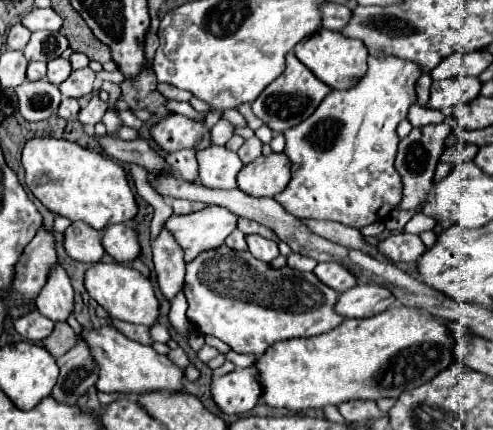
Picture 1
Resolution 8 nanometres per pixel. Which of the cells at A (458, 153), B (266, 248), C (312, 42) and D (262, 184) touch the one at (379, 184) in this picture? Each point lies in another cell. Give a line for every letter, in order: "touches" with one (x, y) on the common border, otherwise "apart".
A: apart
B: apart
C: touches (356, 82)
D: touches (290, 173)

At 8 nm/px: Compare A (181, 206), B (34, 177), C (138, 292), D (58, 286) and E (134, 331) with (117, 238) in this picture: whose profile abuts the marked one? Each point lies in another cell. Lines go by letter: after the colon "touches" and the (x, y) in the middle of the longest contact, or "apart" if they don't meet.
A: apart
B: touches (114, 223)
C: touches (121, 262)
D: apart
E: apart

